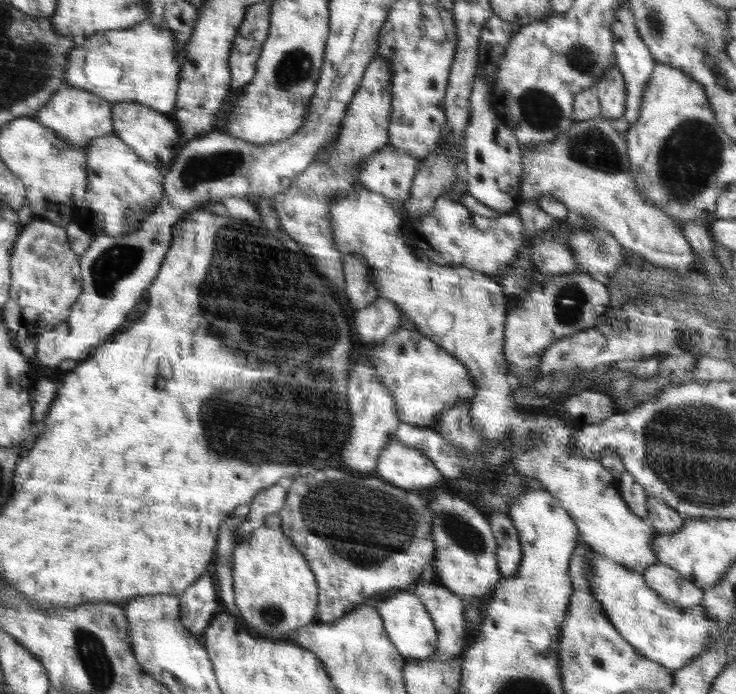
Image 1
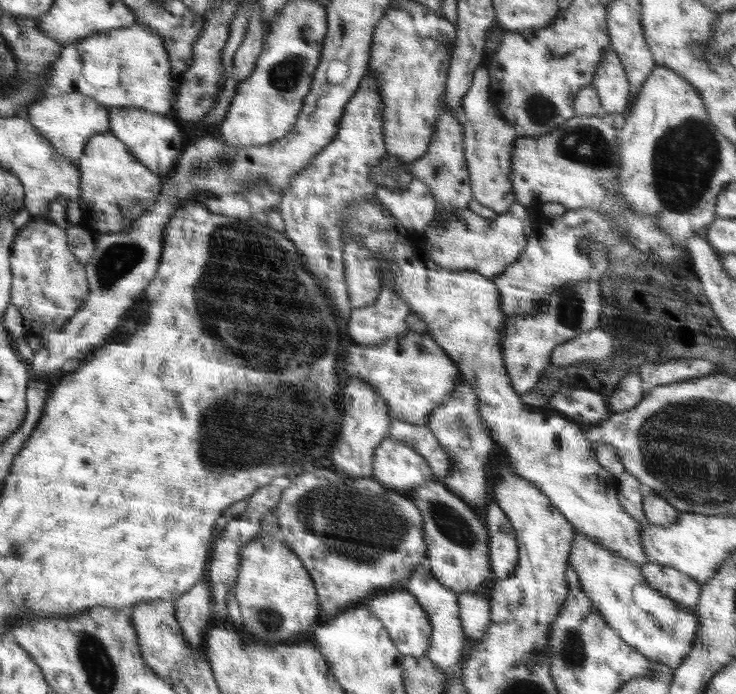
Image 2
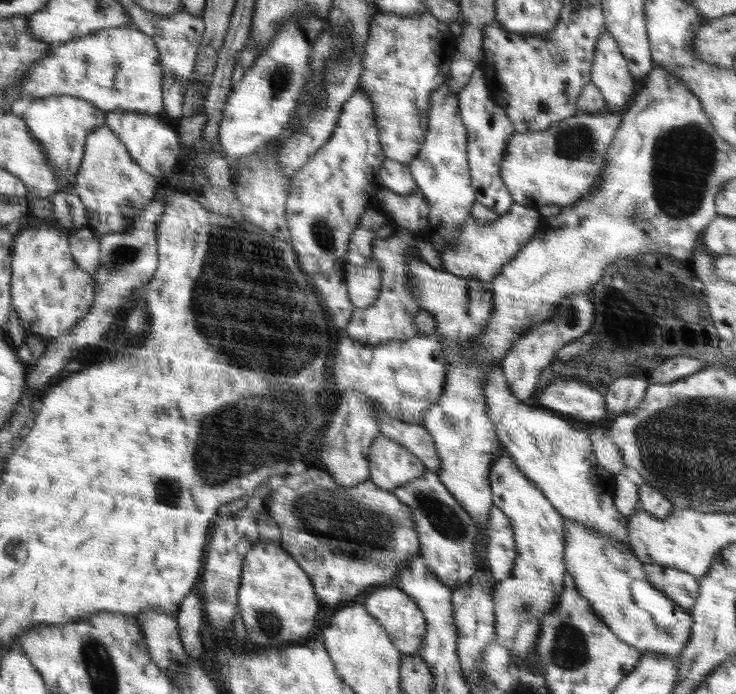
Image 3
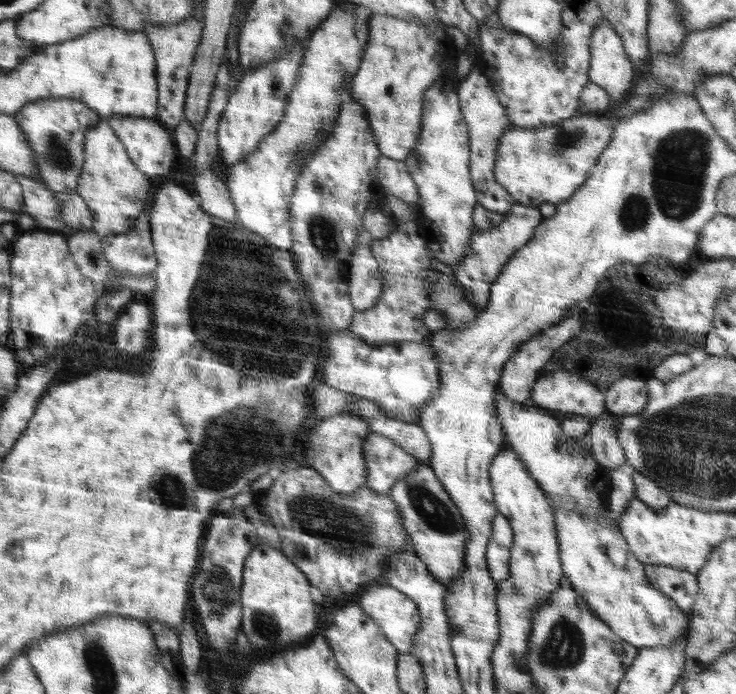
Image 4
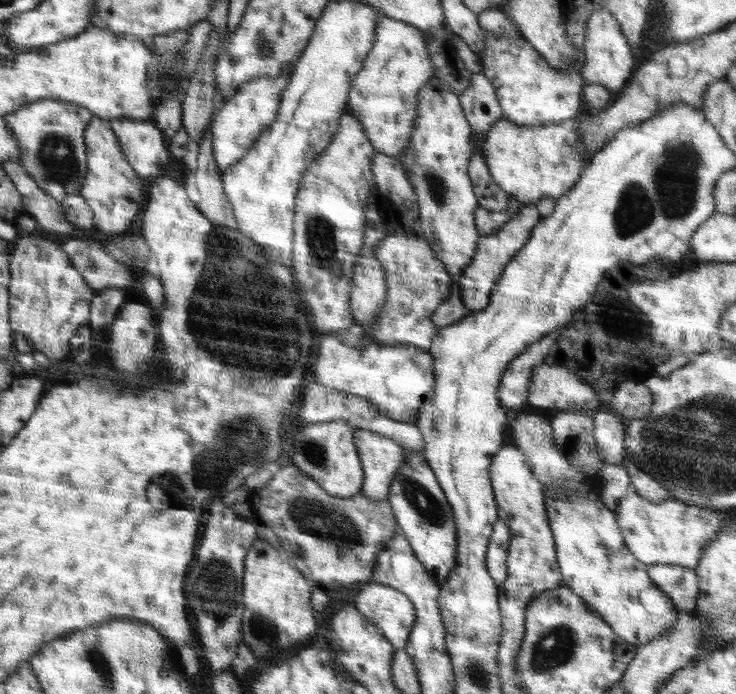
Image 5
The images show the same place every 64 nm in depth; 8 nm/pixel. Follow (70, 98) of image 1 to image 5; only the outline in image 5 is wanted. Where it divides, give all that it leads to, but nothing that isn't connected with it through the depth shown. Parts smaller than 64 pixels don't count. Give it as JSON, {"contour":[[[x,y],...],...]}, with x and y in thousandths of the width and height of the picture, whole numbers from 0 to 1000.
{"contour":[[[54,143],[4,169],[27,213],[27,238],[57,275],[79,290],[110,277],[118,248],[113,193],[128,169],[118,156],[99,147]]]}

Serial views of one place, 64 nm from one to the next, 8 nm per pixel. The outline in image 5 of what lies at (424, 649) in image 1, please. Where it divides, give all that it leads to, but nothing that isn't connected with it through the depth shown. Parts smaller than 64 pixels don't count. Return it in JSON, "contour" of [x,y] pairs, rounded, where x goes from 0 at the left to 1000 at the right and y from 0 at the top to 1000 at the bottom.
{"contour":[[[503,839],[482,859],[478,872],[503,898],[516,905],[520,919],[549,938],[565,896],[561,867],[531,844]]]}

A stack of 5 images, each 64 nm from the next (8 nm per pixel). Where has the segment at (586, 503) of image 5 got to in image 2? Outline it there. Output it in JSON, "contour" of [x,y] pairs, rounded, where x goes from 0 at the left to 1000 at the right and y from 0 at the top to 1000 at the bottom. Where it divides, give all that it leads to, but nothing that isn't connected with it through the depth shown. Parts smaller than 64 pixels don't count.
{"contour":[[[785,765],[779,775],[772,813],[784,824],[791,853],[845,924],[883,952],[899,954],[912,965],[929,954],[948,916],[951,898],[944,878],[923,875],[878,839],[870,814],[830,797]]]}

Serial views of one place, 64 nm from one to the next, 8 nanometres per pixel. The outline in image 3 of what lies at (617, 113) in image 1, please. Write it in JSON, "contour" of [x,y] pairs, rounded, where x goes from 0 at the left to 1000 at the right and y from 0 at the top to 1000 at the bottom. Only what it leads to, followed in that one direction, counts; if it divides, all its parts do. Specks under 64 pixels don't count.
{"contour":[[[821,45],[810,59],[803,95],[803,120],[808,121],[823,146],[822,161],[846,163],[861,135],[861,115],[837,56]]]}

